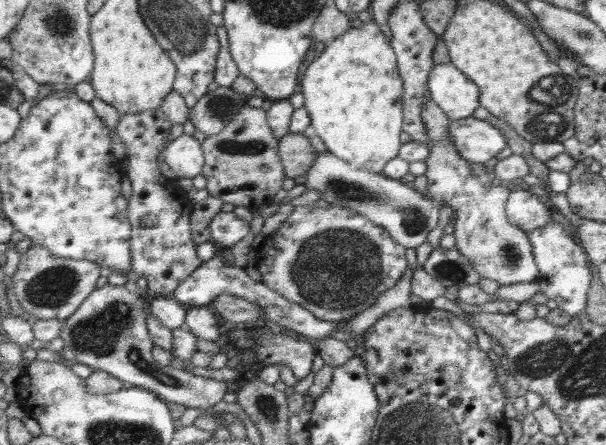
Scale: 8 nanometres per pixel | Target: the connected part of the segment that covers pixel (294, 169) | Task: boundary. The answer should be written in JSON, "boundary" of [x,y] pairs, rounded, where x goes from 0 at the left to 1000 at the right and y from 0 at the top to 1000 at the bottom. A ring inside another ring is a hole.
{"boundary":[[[477,299],[460,310],[460,328],[457,328],[457,348],[464,353],[467,380],[474,389],[474,400],[488,400],[490,396],[503,393],[520,369],[523,360],[523,337],[513,326],[513,315],[507,299]]]}

